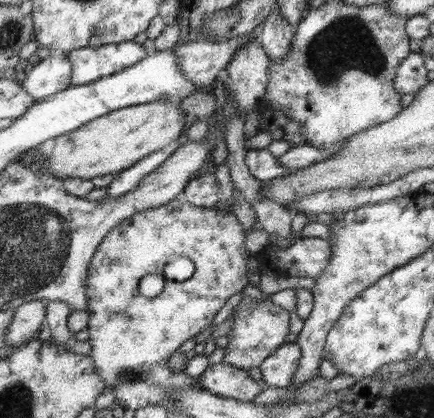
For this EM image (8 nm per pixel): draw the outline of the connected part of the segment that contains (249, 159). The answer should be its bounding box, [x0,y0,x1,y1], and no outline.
[245,149,298,185]

